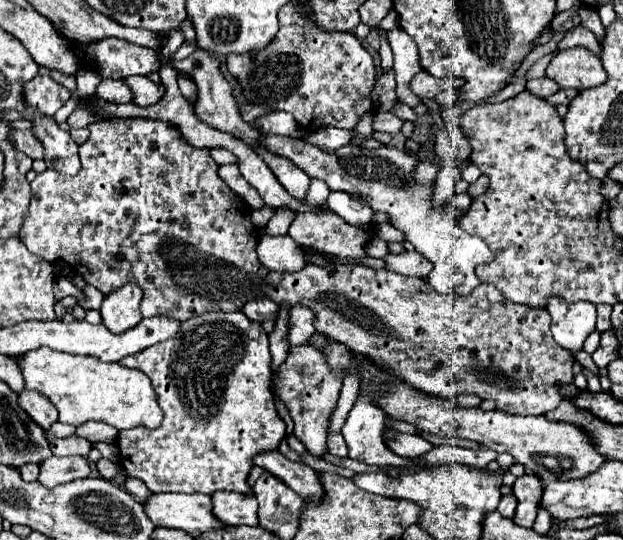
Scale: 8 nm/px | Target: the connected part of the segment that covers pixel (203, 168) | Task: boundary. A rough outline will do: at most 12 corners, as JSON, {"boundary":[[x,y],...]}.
{"boundary":[[89,125],[19,239],[143,317],[257,295],[429,395],[545,415],[547,311],[363,265],[275,273],[209,149]]}

